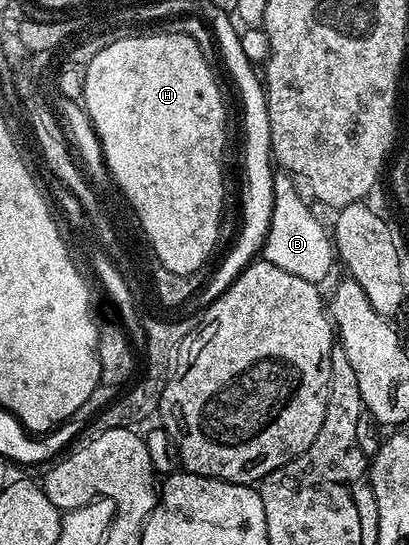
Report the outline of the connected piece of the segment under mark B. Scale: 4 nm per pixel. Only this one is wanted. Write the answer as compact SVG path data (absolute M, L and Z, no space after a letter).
M279 169L275 171L273 181L273 213L271 224L267 230L266 246L271 247L269 261L277 265L277 269L285 269L285 273L293 273L293 277L301 277L301 281L322 284L322 279L331 271L331 262L336 262L337 256L333 250L333 239L323 228L323 223L307 208L305 200L299 196L295 188L296 180L288 172Z

